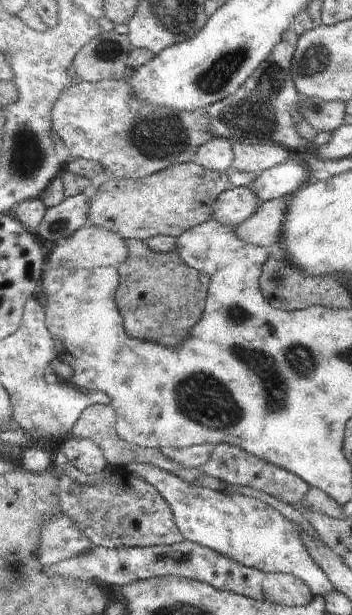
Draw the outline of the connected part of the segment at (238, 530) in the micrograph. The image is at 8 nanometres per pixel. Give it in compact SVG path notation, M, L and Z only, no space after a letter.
M137 462L129 468L135 475L151 482L167 498L174 509L177 525L187 540L217 550L250 568L296 575L311 587L315 597L328 596L336 590L328 573L316 562L302 540L305 531L275 507L244 494L191 485L176 473L154 465Z

